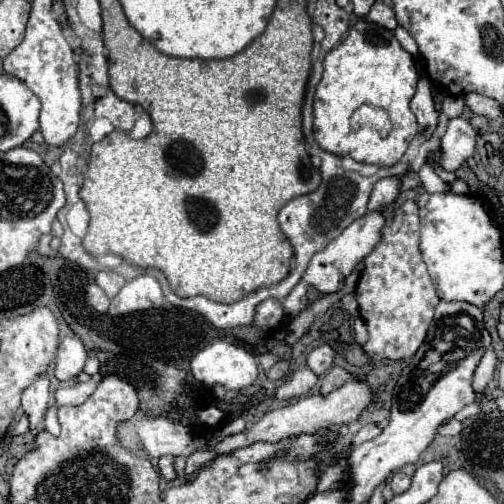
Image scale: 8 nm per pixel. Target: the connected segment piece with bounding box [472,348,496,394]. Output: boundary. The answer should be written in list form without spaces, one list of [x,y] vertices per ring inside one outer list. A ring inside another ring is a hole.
[[[488,348],[474,372],[474,380],[472,380],[472,388],[476,394],[484,392],[486,384],[492,380],[492,374],[494,374],[494,368],[496,368],[496,354],[492,348]]]

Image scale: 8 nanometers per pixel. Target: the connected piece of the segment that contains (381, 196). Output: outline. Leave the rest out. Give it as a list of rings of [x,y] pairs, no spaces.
[[[388,176],[376,182],[372,194],[370,194],[370,202],[368,202],[368,210],[382,210],[384,206],[392,204],[398,194],[400,194],[400,182],[402,176]]]

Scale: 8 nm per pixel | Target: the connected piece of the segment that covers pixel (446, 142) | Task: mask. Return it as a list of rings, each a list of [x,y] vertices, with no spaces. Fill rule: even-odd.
[[[462,116],[452,118],[448,122],[446,134],[442,136],[442,168],[446,170],[456,170],[460,164],[474,154],[474,144],[476,144],[476,132],[470,126],[468,120]]]

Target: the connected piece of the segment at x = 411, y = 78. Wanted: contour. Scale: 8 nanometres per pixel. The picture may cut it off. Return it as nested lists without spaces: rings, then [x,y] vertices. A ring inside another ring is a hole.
[[[358,20],[346,40],[324,58],[324,74],[314,94],[314,138],[318,146],[336,156],[352,156],[356,162],[394,166],[418,134],[416,116],[410,110],[416,84],[414,58],[400,46],[394,32],[368,20]],[[360,104],[378,106],[390,114],[392,130],[388,138],[380,138],[378,132],[356,132],[350,128],[350,116]]]

